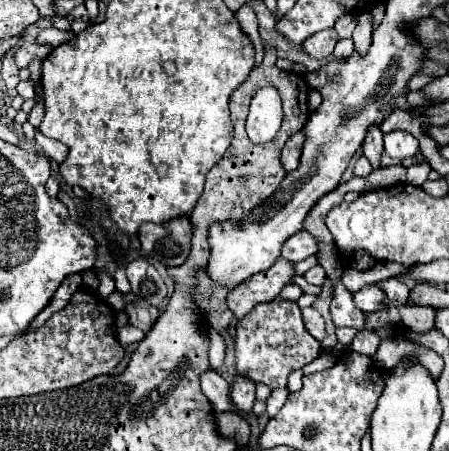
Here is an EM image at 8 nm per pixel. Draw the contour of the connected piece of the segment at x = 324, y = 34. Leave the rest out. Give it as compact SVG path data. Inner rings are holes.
M326 29L320 31L316 35L312 35L312 39L308 43L304 43L304 49L314 57L314 59L326 59L328 55L332 55L334 45L338 43L338 33L334 29Z

